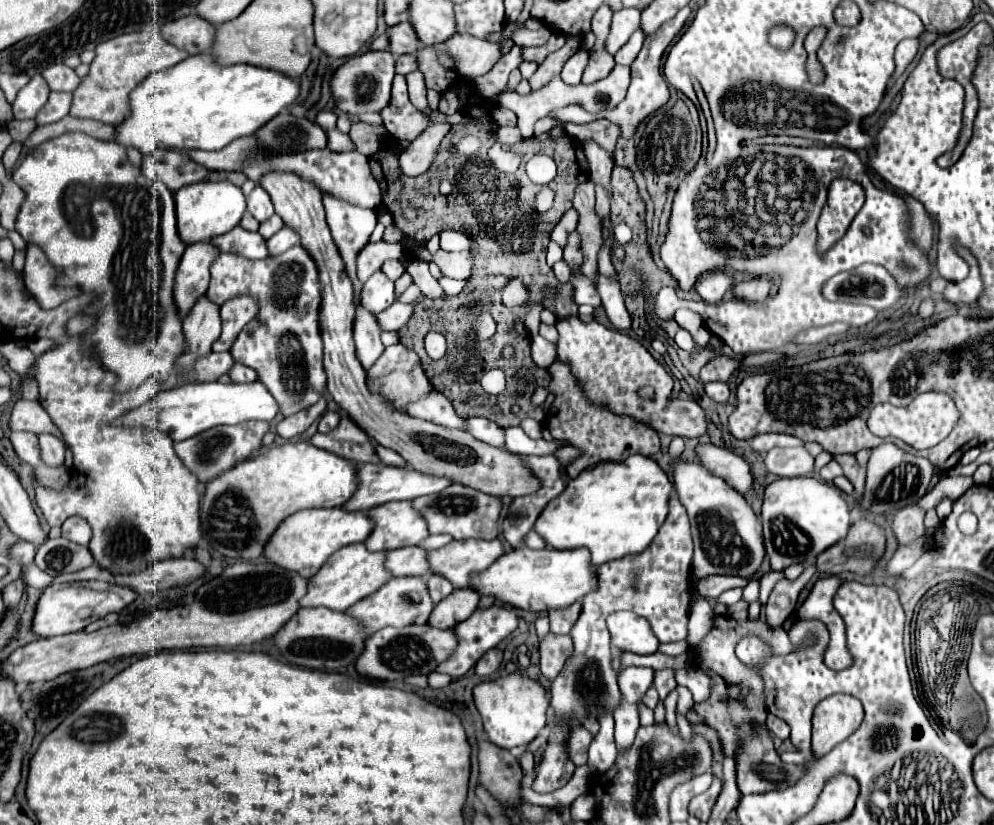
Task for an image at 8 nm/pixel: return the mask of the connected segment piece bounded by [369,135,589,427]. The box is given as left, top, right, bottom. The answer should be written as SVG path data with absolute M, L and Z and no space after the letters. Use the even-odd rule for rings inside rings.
M387 135L383 139L379 151L373 157L369 157L369 165L371 165L371 173L375 175L377 183L381 185L383 205L393 215L395 227L405 235L405 241L403 241L405 253L415 251L417 239L429 239L433 235L439 235L445 229L463 227L463 231L471 239L471 251L473 251L473 261L475 261L473 285L467 287L461 295L439 301L439 305L417 307L419 313L423 313L427 319L427 329L439 331L447 339L447 355L443 357L443 361L441 363L435 363L433 359L425 361L425 369L427 369L427 377L429 377L431 385L453 403L455 413L463 419L467 419L467 417L489 417L493 421L497 421L501 427L511 427L511 425L519 425L521 415L523 415L523 419L533 417L541 423L545 419L545 411L551 405L551 397L543 405L535 407L535 405L531 405L531 395L533 395L535 387L539 387L539 385L547 387L551 381L551 375L547 369L535 367L535 363L529 355L529 345L517 345L519 361L515 361L515 359L509 361L503 357L503 353L501 353L503 347L507 343L513 345L517 339L525 339L525 331L523 331L523 325L519 325L521 315L515 309L503 307L501 291L503 291L503 285L507 283L507 279L511 279L511 277L523 279L529 285L529 291L541 291L547 285L547 281L553 279L553 271L545 263L549 235L551 235L553 227L559 223L561 215L567 209L571 209L571 199L573 199L577 185L589 179L589 165L587 165L587 159L583 157L581 143L577 139L571 139L571 137L557 139L557 141L549 141L549 139L539 141L535 137L527 139L527 149L523 153L525 163L533 157L533 153L537 153L537 155L545 153L545 155L553 157L555 163L559 165L559 173L551 183L551 189L555 189L555 207L551 207L547 213L539 213L535 209L533 201L537 195L537 187L529 179L527 179L527 183L521 183L519 189L515 189L515 177L527 177L523 169L517 171L515 175L503 175L491 165L491 161L483 159L483 151L473 155L473 159L459 159L455 155L455 149L443 147L443 149L439 149L435 163L425 173L425 177L411 179L411 177L403 175L399 169L395 145L397 145L395 137ZM443 177L451 177L451 183L453 183L453 193L449 197L441 197L437 191L439 181ZM419 185L427 185L431 189L431 195L427 195L427 197L419 195L417 193ZM405 205L415 205L419 209L417 221L409 223L401 217L401 207L405 207ZM481 311L491 313L497 321L497 333L489 341L479 341L473 335L469 335L469 325L471 325L473 317L479 315ZM515 331L521 331L521 335L517 335ZM517 363L525 365L527 369L535 367L535 373L531 371L533 383L529 385L529 389L525 391L523 397L509 395L509 393L513 393L513 387L517 383L515 371L517 371L517 367L521 367ZM509 365L511 365L511 383L507 379L505 395L503 397L483 397L483 391L479 385L479 379L483 377L483 373L491 371L491 369L509 369ZM469 389L477 389L479 399L467 403L465 399L467 399ZM515 401L521 405L519 415L511 415L511 405ZM493 403L497 403L503 409L501 417L489 415L487 407Z

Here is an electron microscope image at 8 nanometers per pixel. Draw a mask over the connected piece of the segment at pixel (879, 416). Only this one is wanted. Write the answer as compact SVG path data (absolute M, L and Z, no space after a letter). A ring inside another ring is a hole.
M923 393L907 407L893 407L887 403L875 405L875 409L869 415L869 429L873 435L879 437L897 437L913 449L929 449L951 433L957 419L959 411L945 393Z

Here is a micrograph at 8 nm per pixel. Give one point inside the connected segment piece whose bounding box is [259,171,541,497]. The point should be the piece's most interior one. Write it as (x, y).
(432, 448)

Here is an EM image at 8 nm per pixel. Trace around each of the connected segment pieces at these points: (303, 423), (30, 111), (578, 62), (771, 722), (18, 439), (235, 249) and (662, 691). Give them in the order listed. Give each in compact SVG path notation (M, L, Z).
M323 397L323 401L319 401L319 405L313 405L311 409L297 413L293 417L285 417L283 421L277 423L277 435L281 435L283 439L291 439L295 435L301 435L315 419L321 417L321 413L325 411L325 405L327 405L327 401Z
M35 75L17 95L13 103L13 117L15 119L35 119L39 109L47 103L49 89L41 75Z
M579 49L573 57L569 57L569 61L565 63L565 67L563 67L563 71L561 71L561 79L569 85L577 85L577 83L581 83L581 75L583 75L583 69L587 67L587 63L589 63L589 53L587 51L583 51L583 49Z
M769 713L769 717L767 717L767 727L769 727L769 731L771 731L775 737L779 737L779 739L787 739L787 737L789 737L789 727L787 727L779 717L775 717L775 715L771 715L771 713Z
M15 431L15 433L11 433L11 443L13 443L17 455L25 463L29 463L33 467L41 465L41 461L39 461L39 439L37 439L35 433L31 433L31 431Z
M241 225L231 229L225 235L213 237L211 243L219 247L219 251L229 251L235 255L243 255L247 259L265 259L269 257L269 249L265 245L265 239L259 233L245 231Z
M665 669L665 671L657 671L655 673L655 679L653 679L653 685L655 685L655 689L657 689L657 693L659 693L659 699L665 699L675 687L677 687L677 683L675 683L675 673L673 673L673 669Z

